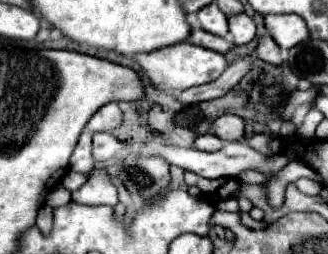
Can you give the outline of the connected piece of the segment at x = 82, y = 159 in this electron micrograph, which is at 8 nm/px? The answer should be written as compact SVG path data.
M83 131L79 137L79 143L71 155L71 171L77 173L89 173L93 169L93 159L91 159L91 133Z

